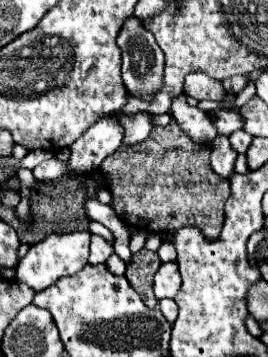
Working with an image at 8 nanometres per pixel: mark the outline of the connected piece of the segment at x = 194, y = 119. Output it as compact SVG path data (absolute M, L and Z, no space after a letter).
M178 95L172 99L171 115L178 121L184 133L192 135L196 143L212 143L216 137L216 127L208 119L208 113L200 111L198 107L190 107L186 103L186 95Z

